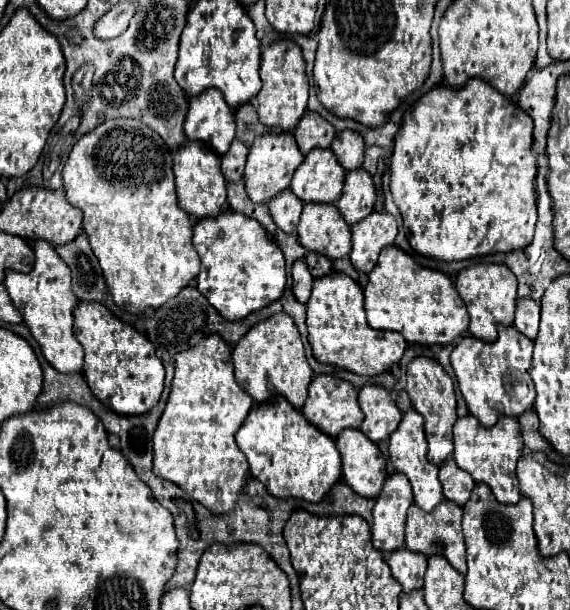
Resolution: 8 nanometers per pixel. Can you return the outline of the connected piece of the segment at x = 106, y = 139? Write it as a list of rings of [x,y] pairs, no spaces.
[[[113,118],[113,120],[107,120],[107,122],[99,124],[95,130],[87,132],[85,136],[81,136],[77,140],[77,144],[73,146],[73,150],[69,152],[69,158],[67,158],[65,166],[63,166],[63,186],[65,186],[67,200],[83,212],[83,230],[89,236],[91,248],[93,248],[93,252],[95,252],[95,256],[99,260],[99,266],[103,270],[103,276],[105,276],[105,282],[109,286],[109,292],[111,292],[115,304],[121,310],[127,310],[131,314],[139,314],[145,308],[157,308],[157,306],[165,304],[169,298],[177,296],[177,292],[181,288],[185,288],[185,286],[189,286],[189,284],[195,282],[195,278],[199,274],[199,254],[195,252],[195,248],[191,244],[191,234],[193,234],[193,230],[191,230],[191,218],[189,218],[189,214],[185,210],[181,210],[179,200],[177,200],[171,150],[167,148],[167,144],[163,142],[163,138],[155,130],[151,130],[149,126],[145,126],[139,120],[129,120],[129,118]]]

